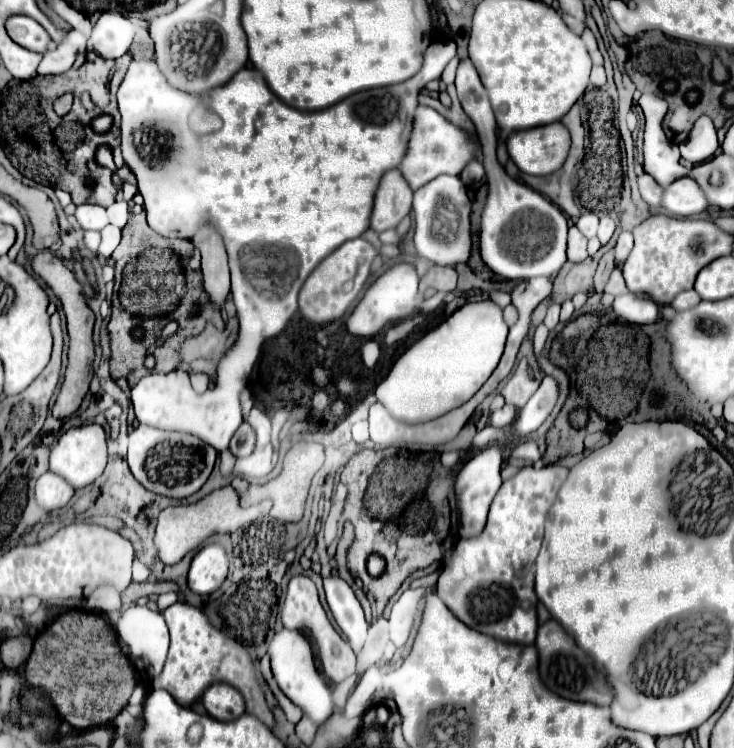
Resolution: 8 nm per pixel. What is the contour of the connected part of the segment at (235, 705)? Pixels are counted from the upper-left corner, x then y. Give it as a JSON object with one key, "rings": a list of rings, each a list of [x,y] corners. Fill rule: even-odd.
{"rings":[[[228,683],[210,685],[202,695],[202,703],[204,703],[208,715],[218,721],[238,719],[244,713],[242,695]]]}

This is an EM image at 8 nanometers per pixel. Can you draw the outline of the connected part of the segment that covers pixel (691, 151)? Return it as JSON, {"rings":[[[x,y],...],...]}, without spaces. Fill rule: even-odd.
{"rings":[[[702,115],[694,123],[688,139],[684,143],[680,143],[680,153],[688,163],[698,165],[698,163],[704,163],[704,161],[712,159],[716,149],[718,149],[716,129],[714,129],[710,117]]]}

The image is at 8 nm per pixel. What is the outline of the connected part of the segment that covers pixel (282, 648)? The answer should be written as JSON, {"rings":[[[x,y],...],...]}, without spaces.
{"rings":[[[282,629],[280,633],[274,635],[274,639],[272,639],[270,647],[268,647],[268,655],[272,659],[274,679],[276,679],[278,687],[282,689],[282,693],[292,703],[296,703],[296,707],[300,707],[302,713],[308,719],[312,719],[316,725],[322,725],[334,713],[332,689],[328,687],[328,683],[318,673],[318,669],[314,665],[312,647],[306,641],[306,637],[300,631],[286,631],[286,629]]]}

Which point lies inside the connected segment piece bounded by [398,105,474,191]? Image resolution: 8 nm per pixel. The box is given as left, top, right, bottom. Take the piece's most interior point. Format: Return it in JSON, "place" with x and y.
{"place":[435,147]}

